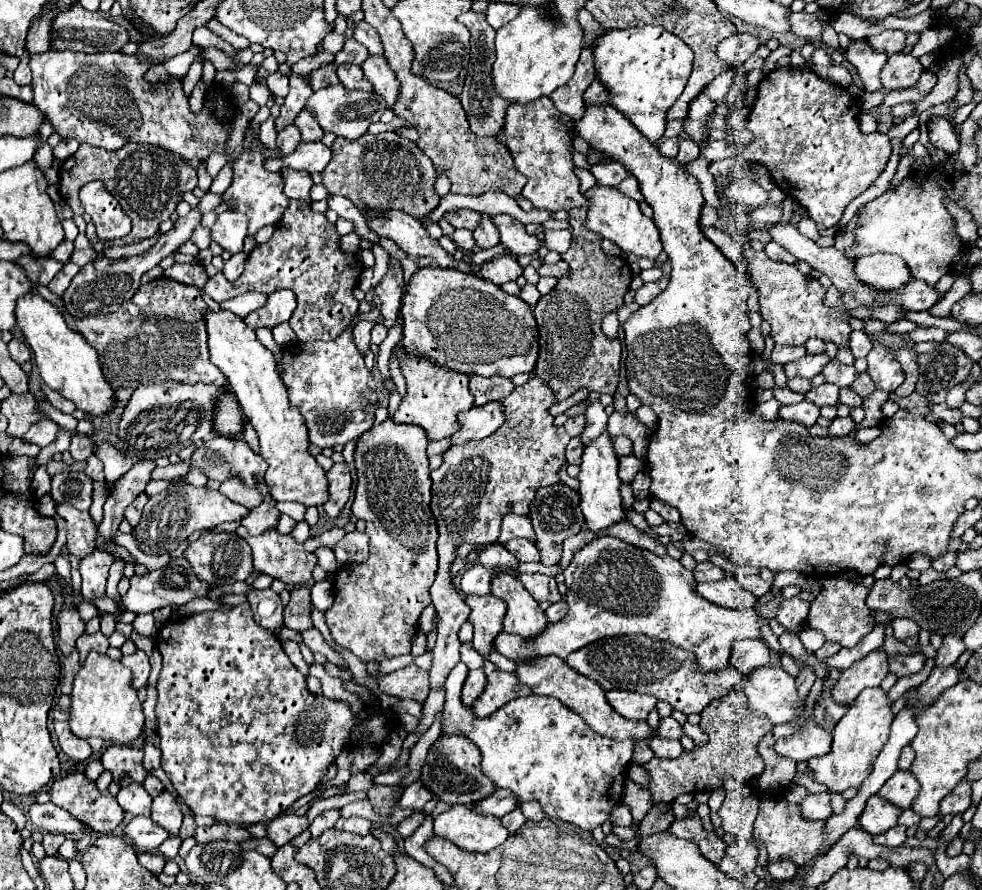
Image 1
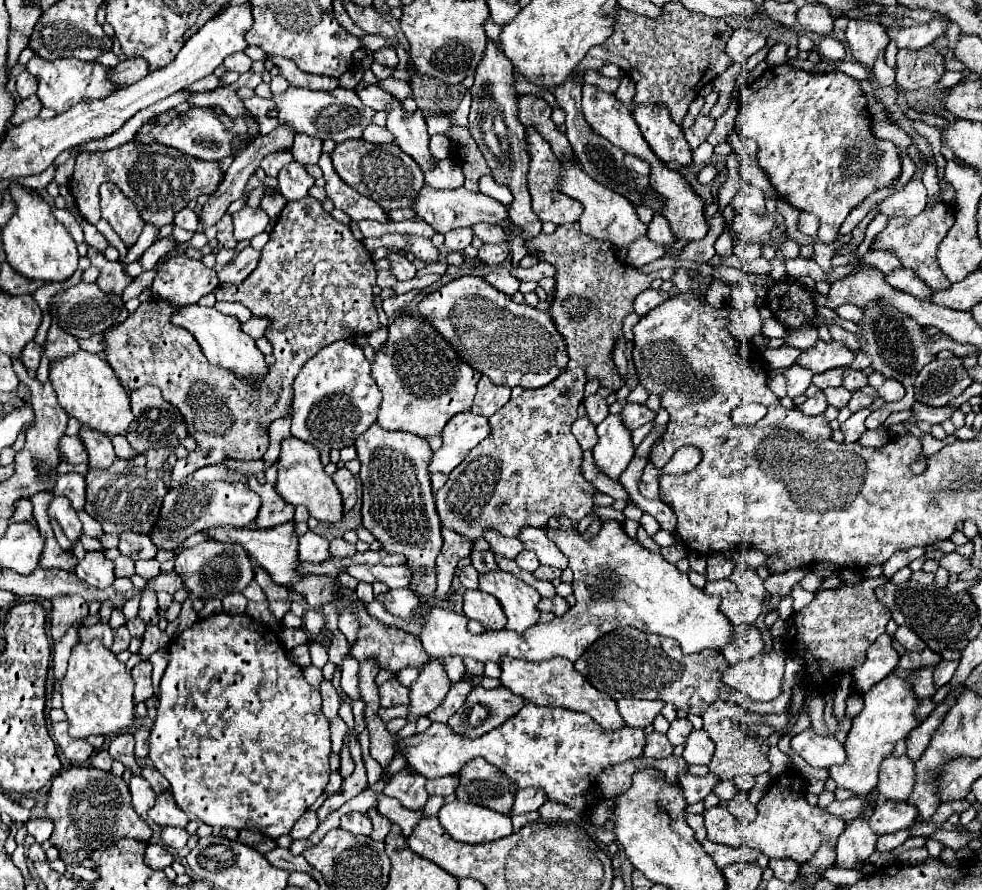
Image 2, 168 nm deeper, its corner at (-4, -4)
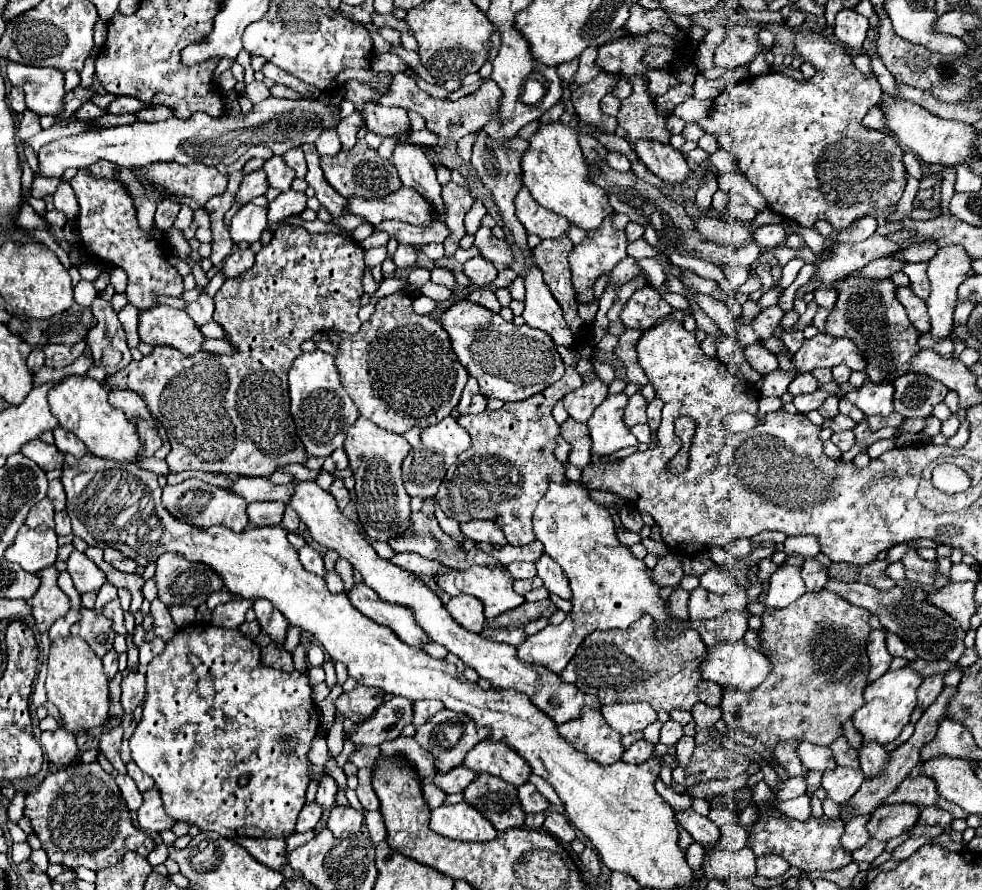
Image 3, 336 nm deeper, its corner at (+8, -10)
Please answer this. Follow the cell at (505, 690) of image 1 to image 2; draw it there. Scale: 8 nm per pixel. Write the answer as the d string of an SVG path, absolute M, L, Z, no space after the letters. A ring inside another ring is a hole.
M481 686L469 692L465 704L449 718L447 724L459 736L479 738L513 718L523 706L525 700L509 692L505 686L495 690L485 690Z

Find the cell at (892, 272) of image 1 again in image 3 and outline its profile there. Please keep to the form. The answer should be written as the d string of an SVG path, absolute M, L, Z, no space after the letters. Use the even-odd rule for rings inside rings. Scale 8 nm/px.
M897 286L895 290L897 300L903 304L903 308L907 310L907 316L911 320L911 324L919 330L919 334L925 334L931 330L929 326L929 314L927 314L927 304L925 300L917 298L909 286Z

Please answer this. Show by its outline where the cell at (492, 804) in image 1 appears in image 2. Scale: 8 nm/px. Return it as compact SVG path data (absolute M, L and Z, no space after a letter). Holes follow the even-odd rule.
M521 788L515 796L515 804L513 804L513 812L511 814L525 814L525 812L533 812L539 810L543 804L547 802L547 796L541 788Z

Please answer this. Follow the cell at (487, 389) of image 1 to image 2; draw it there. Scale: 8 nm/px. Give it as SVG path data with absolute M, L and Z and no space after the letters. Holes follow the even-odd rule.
M481 376L481 380L477 382L477 394L471 412L489 418L509 400L509 394L511 394L509 386L497 386L487 376Z

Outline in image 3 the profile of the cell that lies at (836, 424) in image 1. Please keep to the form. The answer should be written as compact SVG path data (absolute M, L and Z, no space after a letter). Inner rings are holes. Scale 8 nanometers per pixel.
M843 430L843 432L837 432L837 434L833 434L831 436L831 442L839 448L839 450L849 450L851 446L853 446L853 442L855 442L855 434L853 434L853 430Z

